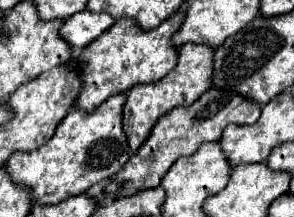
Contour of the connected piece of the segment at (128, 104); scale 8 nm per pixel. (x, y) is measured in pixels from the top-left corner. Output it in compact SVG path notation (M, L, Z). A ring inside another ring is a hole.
M185 44L179 48L179 60L175 68L155 84L139 84L133 86L127 92L127 100L123 106L123 132L127 136L127 144L131 152L137 152L139 146L149 136L155 120L175 106L187 106L193 104L211 84L211 72L213 72L213 50L209 46L197 46L197 44Z

